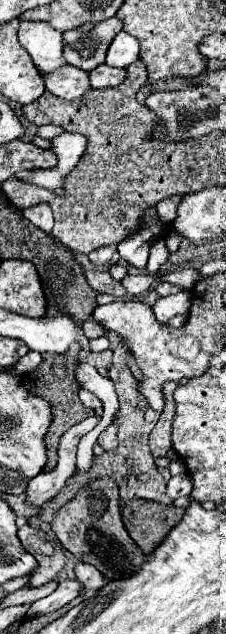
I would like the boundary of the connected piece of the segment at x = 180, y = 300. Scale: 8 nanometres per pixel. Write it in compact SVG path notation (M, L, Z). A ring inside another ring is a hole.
M177 293L177 295L167 295L157 299L157 303L153 305L153 313L155 319L167 327L169 319L179 315L179 313L189 313L191 309L191 295L189 293Z

